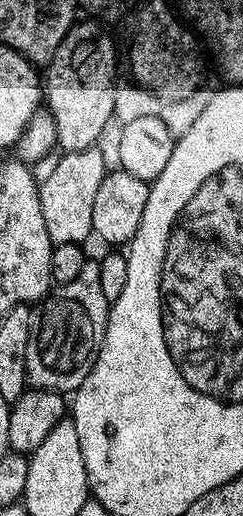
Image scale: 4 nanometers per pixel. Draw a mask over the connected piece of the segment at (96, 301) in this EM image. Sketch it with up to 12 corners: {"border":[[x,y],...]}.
{"border":[[100,262],[29,312],[30,387],[73,393],[92,373],[111,300]]}

